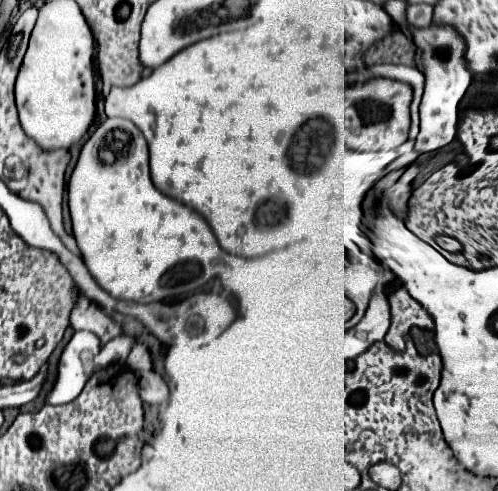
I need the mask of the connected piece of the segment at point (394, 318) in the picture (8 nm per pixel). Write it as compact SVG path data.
M391 310L391 324L389 324L389 332L385 334L385 344L389 344L389 348L393 348L395 352L403 352L405 342L403 336L409 334L409 330L417 326L417 328L433 328L431 318L425 314L425 310Z

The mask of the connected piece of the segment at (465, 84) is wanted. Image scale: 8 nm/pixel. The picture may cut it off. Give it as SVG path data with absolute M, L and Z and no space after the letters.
M415 28L413 30L415 44L423 50L425 62L425 94L419 106L421 112L421 130L415 142L415 150L419 154L427 154L447 146L457 134L457 108L461 98L469 88L469 70L463 60L463 38L453 28Z

